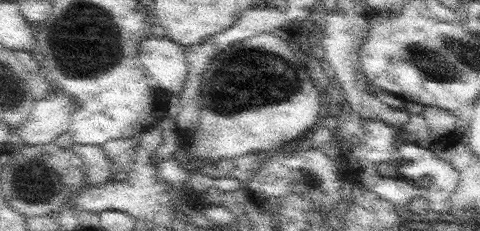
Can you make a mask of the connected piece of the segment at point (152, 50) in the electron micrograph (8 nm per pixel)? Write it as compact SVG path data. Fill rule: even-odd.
M148 35L139 42L139 59L168 94L182 93L190 70L185 48L169 37Z

